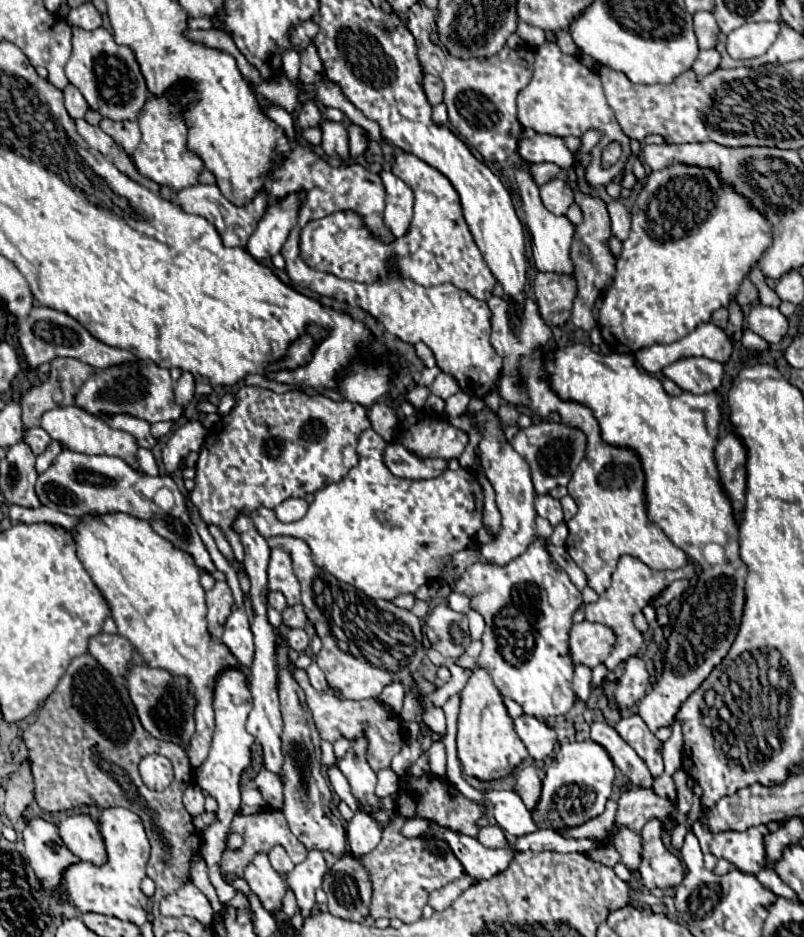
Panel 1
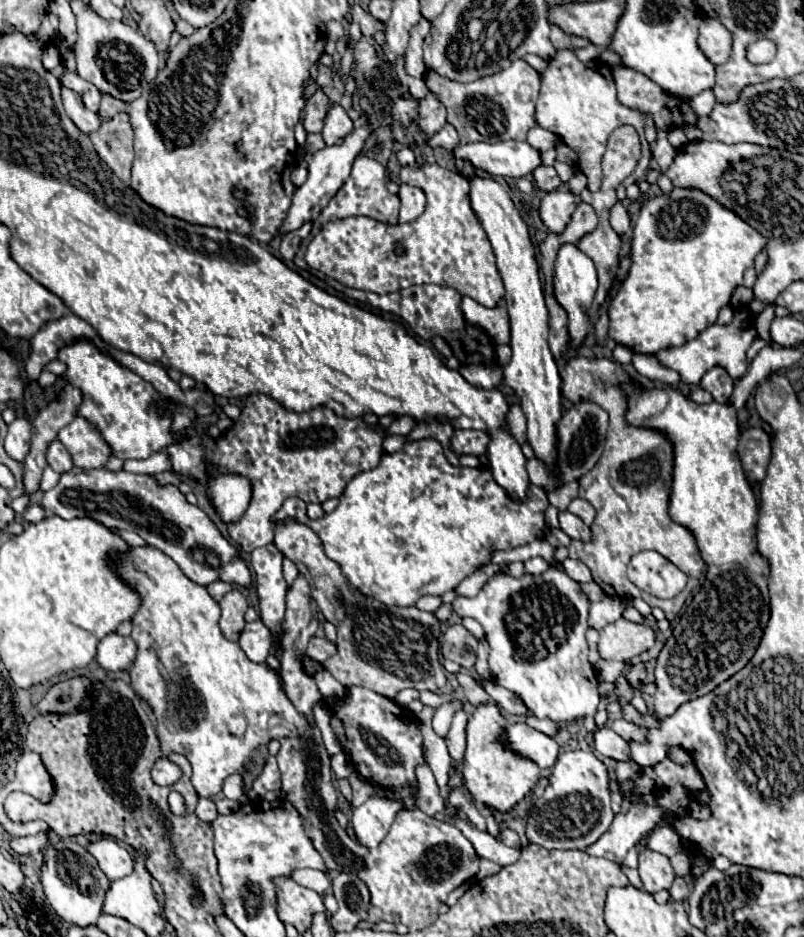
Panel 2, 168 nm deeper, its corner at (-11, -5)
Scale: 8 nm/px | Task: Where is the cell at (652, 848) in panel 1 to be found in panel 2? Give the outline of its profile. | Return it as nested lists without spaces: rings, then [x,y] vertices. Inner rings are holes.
[[[641,853],[639,875],[647,893],[669,889],[677,877],[671,867],[669,857],[661,853]]]

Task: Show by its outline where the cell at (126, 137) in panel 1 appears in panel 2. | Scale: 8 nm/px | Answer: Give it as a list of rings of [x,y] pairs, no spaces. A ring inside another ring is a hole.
[[[119,113],[113,119],[103,121],[101,129],[91,133],[99,157],[111,167],[111,171],[125,183],[131,179],[131,165],[135,159],[133,151],[133,127],[127,113]]]

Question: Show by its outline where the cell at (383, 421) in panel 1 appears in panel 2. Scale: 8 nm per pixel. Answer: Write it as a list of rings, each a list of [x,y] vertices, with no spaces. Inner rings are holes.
[[[387,435],[383,441],[383,447],[387,453],[395,453],[395,451],[403,449],[403,443],[405,443],[405,439],[401,435]]]

